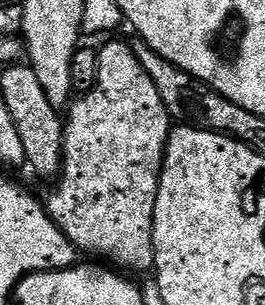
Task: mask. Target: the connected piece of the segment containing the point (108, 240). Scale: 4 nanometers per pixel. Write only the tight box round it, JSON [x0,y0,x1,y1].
[45,40,172,273]

